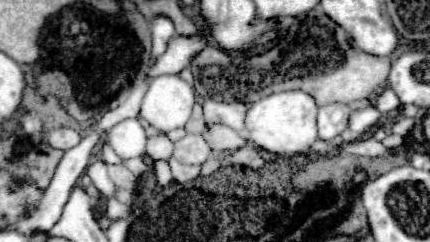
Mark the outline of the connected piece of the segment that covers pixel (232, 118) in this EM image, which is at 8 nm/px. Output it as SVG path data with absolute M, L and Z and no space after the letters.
M216 100L204 102L204 118L208 126L224 124L224 126L242 130L246 112L248 112L248 106L242 102L216 102Z

